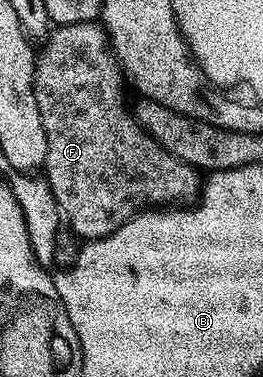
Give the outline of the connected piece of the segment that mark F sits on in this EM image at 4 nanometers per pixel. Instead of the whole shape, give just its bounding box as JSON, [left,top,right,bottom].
[33,21,203,239]

